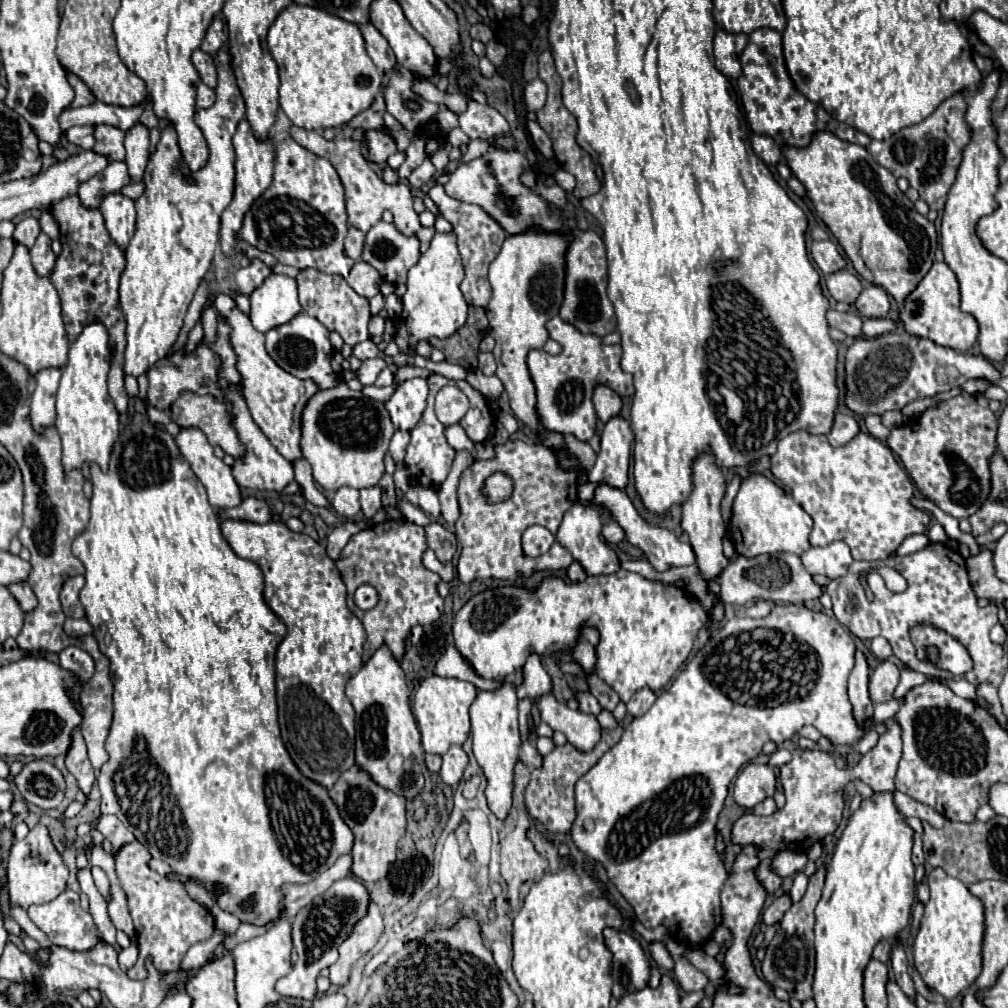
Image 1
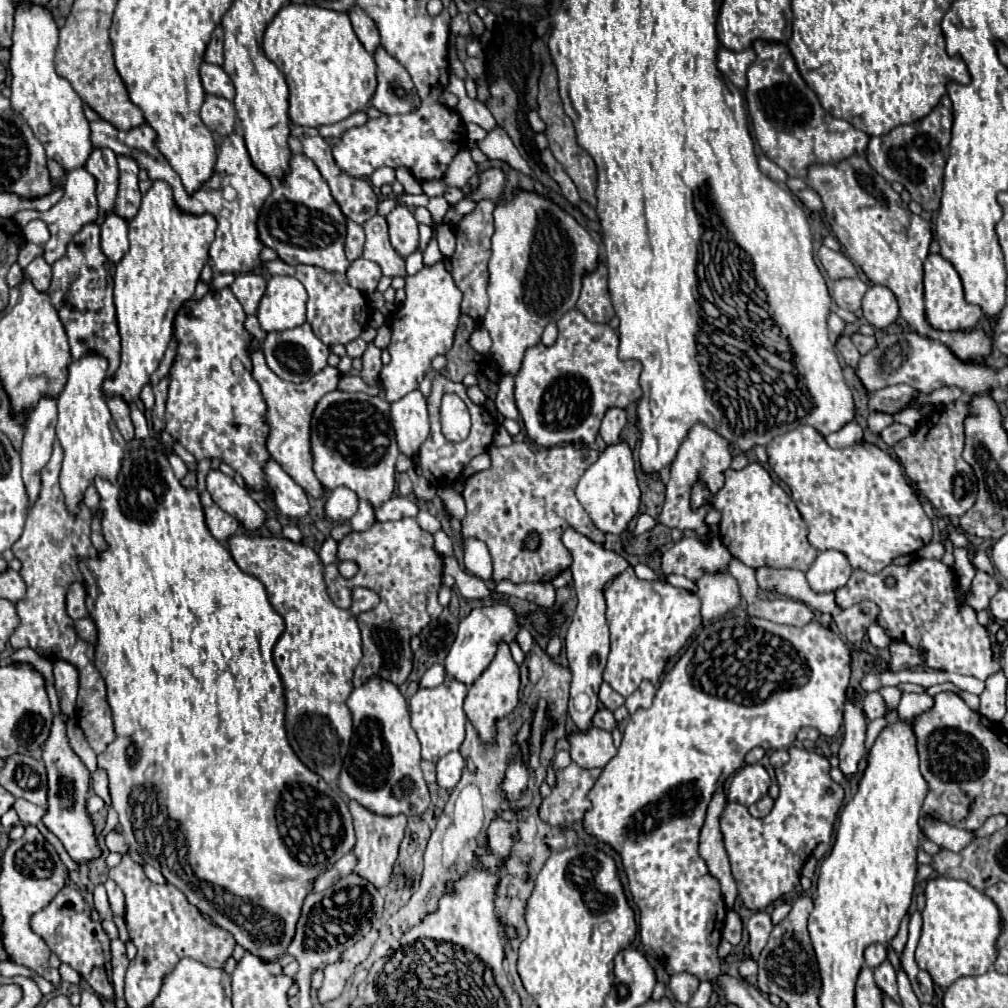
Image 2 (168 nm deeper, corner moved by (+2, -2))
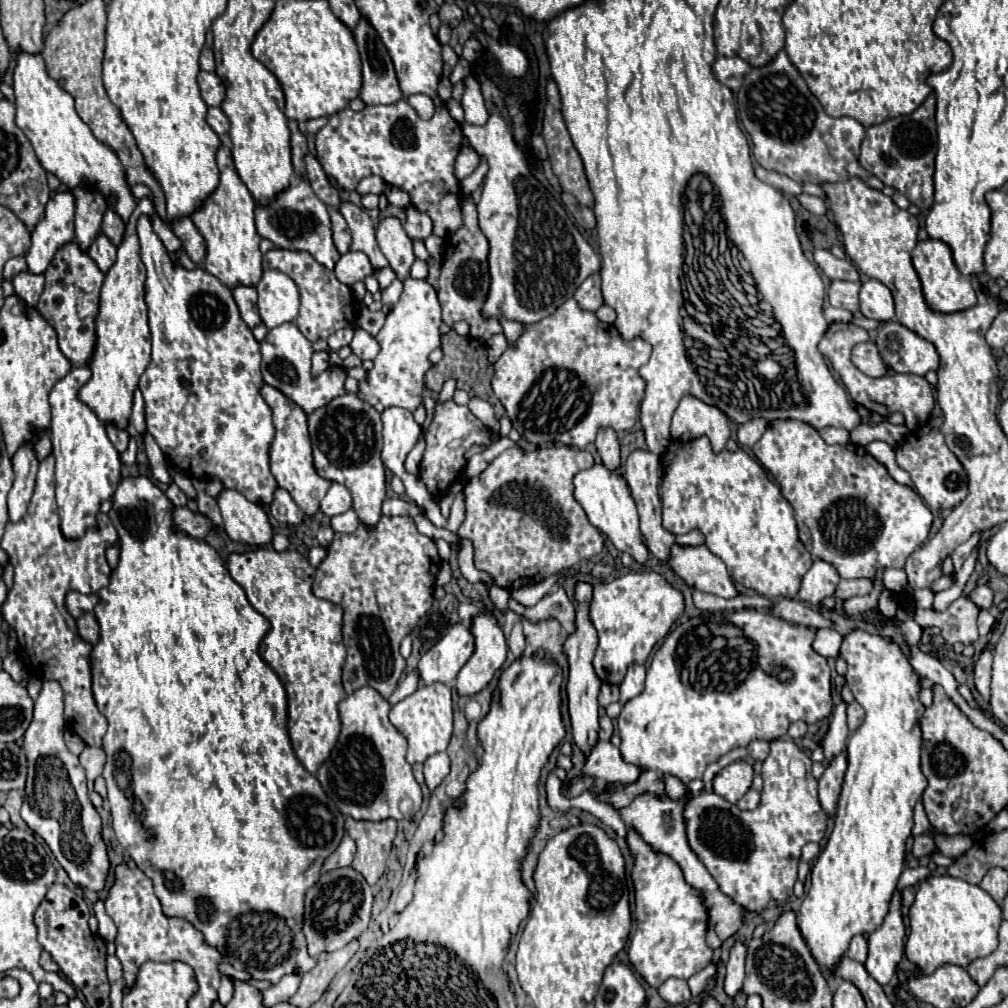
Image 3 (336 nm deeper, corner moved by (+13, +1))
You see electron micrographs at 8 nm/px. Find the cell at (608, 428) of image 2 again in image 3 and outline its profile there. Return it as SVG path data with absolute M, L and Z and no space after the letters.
M602 429L598 431L598 437L594 441L600 457L602 457L602 463L608 471L616 471L622 467L620 463L620 445L618 445L618 437L612 429Z

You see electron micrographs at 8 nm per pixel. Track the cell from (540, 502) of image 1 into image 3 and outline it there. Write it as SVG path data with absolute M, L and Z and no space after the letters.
M566 445L542 447L530 453L522 453L520 449L506 449L486 467L486 471L470 479L464 487L466 519L460 525L458 535L474 543L476 569L488 571L496 579L498 587L514 591L524 585L540 583L546 577L568 571L580 561L598 555L604 549L602 533L586 519L586 513L574 499L572 485L574 475L592 465L594 457L586 449L574 449Z

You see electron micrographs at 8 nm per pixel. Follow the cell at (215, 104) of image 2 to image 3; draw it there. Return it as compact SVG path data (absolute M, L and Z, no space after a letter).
M210 107L206 119L208 119L208 125L210 125L220 137L228 133L228 129L230 129L230 121L228 121L228 117L224 115L224 111L222 111L220 107Z

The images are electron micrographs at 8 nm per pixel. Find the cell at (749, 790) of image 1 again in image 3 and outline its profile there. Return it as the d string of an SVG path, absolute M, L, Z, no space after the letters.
M734 761L726 765L716 777L714 777L714 793L724 797L730 803L738 803L744 793L752 785L752 765L746 761Z

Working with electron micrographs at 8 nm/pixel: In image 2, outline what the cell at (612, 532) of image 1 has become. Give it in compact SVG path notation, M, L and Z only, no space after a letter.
M695 424L689 430L687 440L681 444L681 448L677 452L677 458L675 458L675 462L669 468L667 500L665 500L665 506L663 506L663 512L661 512L659 520L653 520L646 513L640 514L637 517L637 525L630 531L630 534L636 537L651 530L657 522L663 522L669 528L673 526L673 528L679 528L679 530L693 530L697 534L697 538L701 538L703 542L709 542L709 540L717 538L717 534L713 534L709 530L709 526L705 524L705 516L709 514L709 510L713 506L709 506L709 502L707 502L705 506L691 508L691 490L693 490L693 486L695 486L697 480L703 480L705 486L709 488L709 492L717 494L717 490L721 490L721 486L725 484L725 474L723 472L729 468L729 464L731 464L729 442L723 436L719 436L717 432L709 430L705 424Z

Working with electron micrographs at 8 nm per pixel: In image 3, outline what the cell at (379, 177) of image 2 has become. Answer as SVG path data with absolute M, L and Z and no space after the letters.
M376 175L364 177L364 179L358 183L356 193L358 193L358 195L368 195L368 193L376 193L376 195L380 195L380 193L382 193L382 179L376 177Z

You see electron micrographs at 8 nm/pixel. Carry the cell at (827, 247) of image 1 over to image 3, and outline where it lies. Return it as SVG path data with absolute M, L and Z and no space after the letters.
M826 249L814 251L814 261L816 265L824 271L826 277L830 279L844 279L844 281L860 281L860 273L854 267L852 261L848 259L838 259Z

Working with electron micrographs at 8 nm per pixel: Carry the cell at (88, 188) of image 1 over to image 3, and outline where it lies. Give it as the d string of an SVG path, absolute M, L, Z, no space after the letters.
M70 191L56 193L48 205L44 219L32 233L32 247L26 255L28 271L44 275L56 251L74 239L74 195Z

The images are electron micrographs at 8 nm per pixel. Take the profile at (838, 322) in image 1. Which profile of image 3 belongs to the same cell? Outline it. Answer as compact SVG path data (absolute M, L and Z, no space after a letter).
M872 341L860 343L860 345L854 347L852 363L862 373L866 373L868 377L884 377L888 373L888 367L882 361L882 357L880 357L880 353L878 353L878 349L876 349L876 345Z

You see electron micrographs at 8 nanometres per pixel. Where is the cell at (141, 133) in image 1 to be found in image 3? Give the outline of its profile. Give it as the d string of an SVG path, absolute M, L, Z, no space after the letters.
M106 209L104 221L102 221L102 233L104 233L116 247L118 247L118 245L122 243L122 239L124 239L124 229L126 229L124 221L122 221L112 209Z

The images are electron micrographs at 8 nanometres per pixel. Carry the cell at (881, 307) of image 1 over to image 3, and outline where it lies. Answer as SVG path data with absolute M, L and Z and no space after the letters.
M868 279L860 289L860 311L864 317L876 321L890 321L894 317L894 299L886 285L878 279Z

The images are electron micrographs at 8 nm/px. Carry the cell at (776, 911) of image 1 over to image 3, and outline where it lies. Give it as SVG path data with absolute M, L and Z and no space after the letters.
M736 941L736 945L730 951L730 959L726 963L724 991L726 991L728 997L734 997L742 989L742 981L744 981L744 957L746 957L746 947Z

